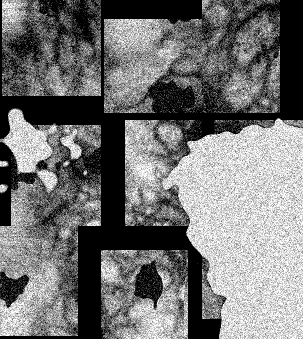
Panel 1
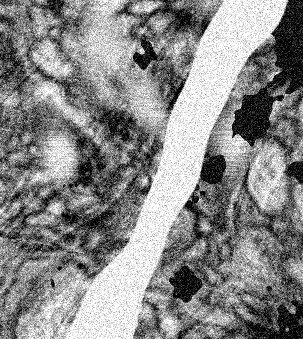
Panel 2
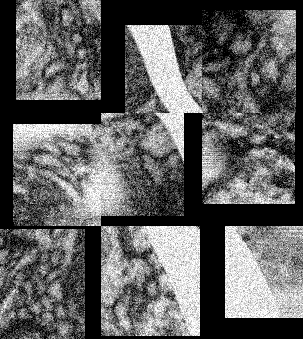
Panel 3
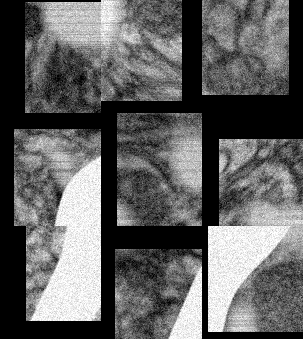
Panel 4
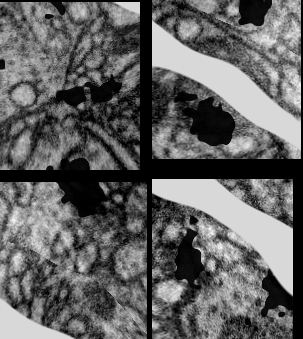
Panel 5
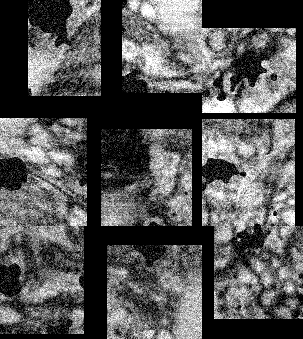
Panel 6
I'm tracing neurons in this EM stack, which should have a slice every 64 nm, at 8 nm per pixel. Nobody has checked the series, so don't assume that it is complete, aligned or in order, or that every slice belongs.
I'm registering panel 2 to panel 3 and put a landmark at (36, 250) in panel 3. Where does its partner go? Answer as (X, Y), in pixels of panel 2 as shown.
(137, 123)

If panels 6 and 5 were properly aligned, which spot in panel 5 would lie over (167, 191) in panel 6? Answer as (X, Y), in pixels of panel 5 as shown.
(29, 200)

